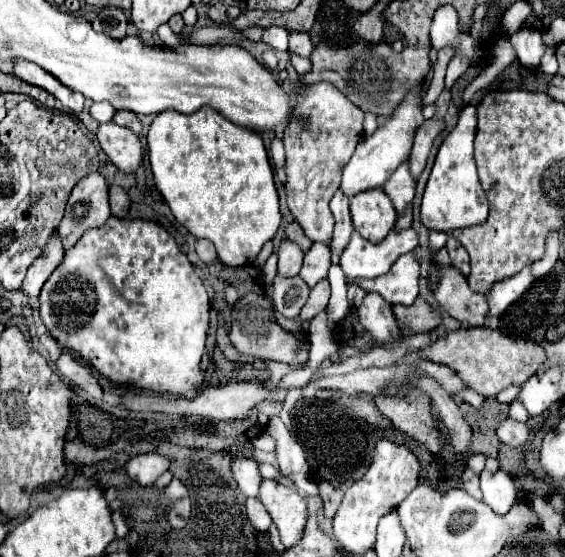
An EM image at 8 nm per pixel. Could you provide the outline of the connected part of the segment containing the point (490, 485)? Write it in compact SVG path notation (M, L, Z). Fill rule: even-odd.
M500 469L496 473L482 471L480 489L484 495L484 503L488 503L494 513L506 513L518 499L518 489L514 487L514 479Z

